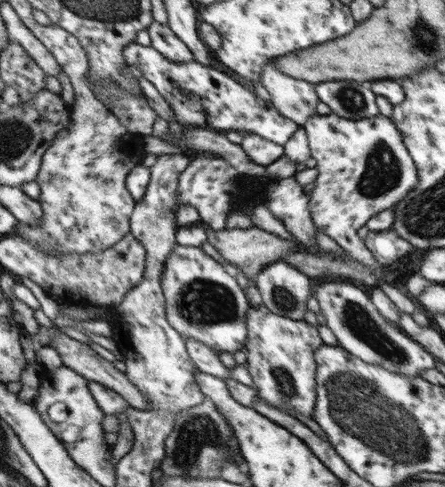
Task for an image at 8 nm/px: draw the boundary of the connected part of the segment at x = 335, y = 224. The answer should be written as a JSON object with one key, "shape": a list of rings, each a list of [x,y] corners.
{"shape":[[[316,113],[302,128],[308,138],[311,157],[317,161],[315,189],[308,195],[313,223],[351,254],[351,258],[374,273],[379,288],[400,311],[414,315],[417,309],[413,301],[395,287],[383,283],[385,267],[373,258],[357,236],[357,230],[366,225],[371,217],[386,209],[395,210],[395,206],[419,184],[417,169],[399,131],[382,114],[352,121],[333,113]]]}

